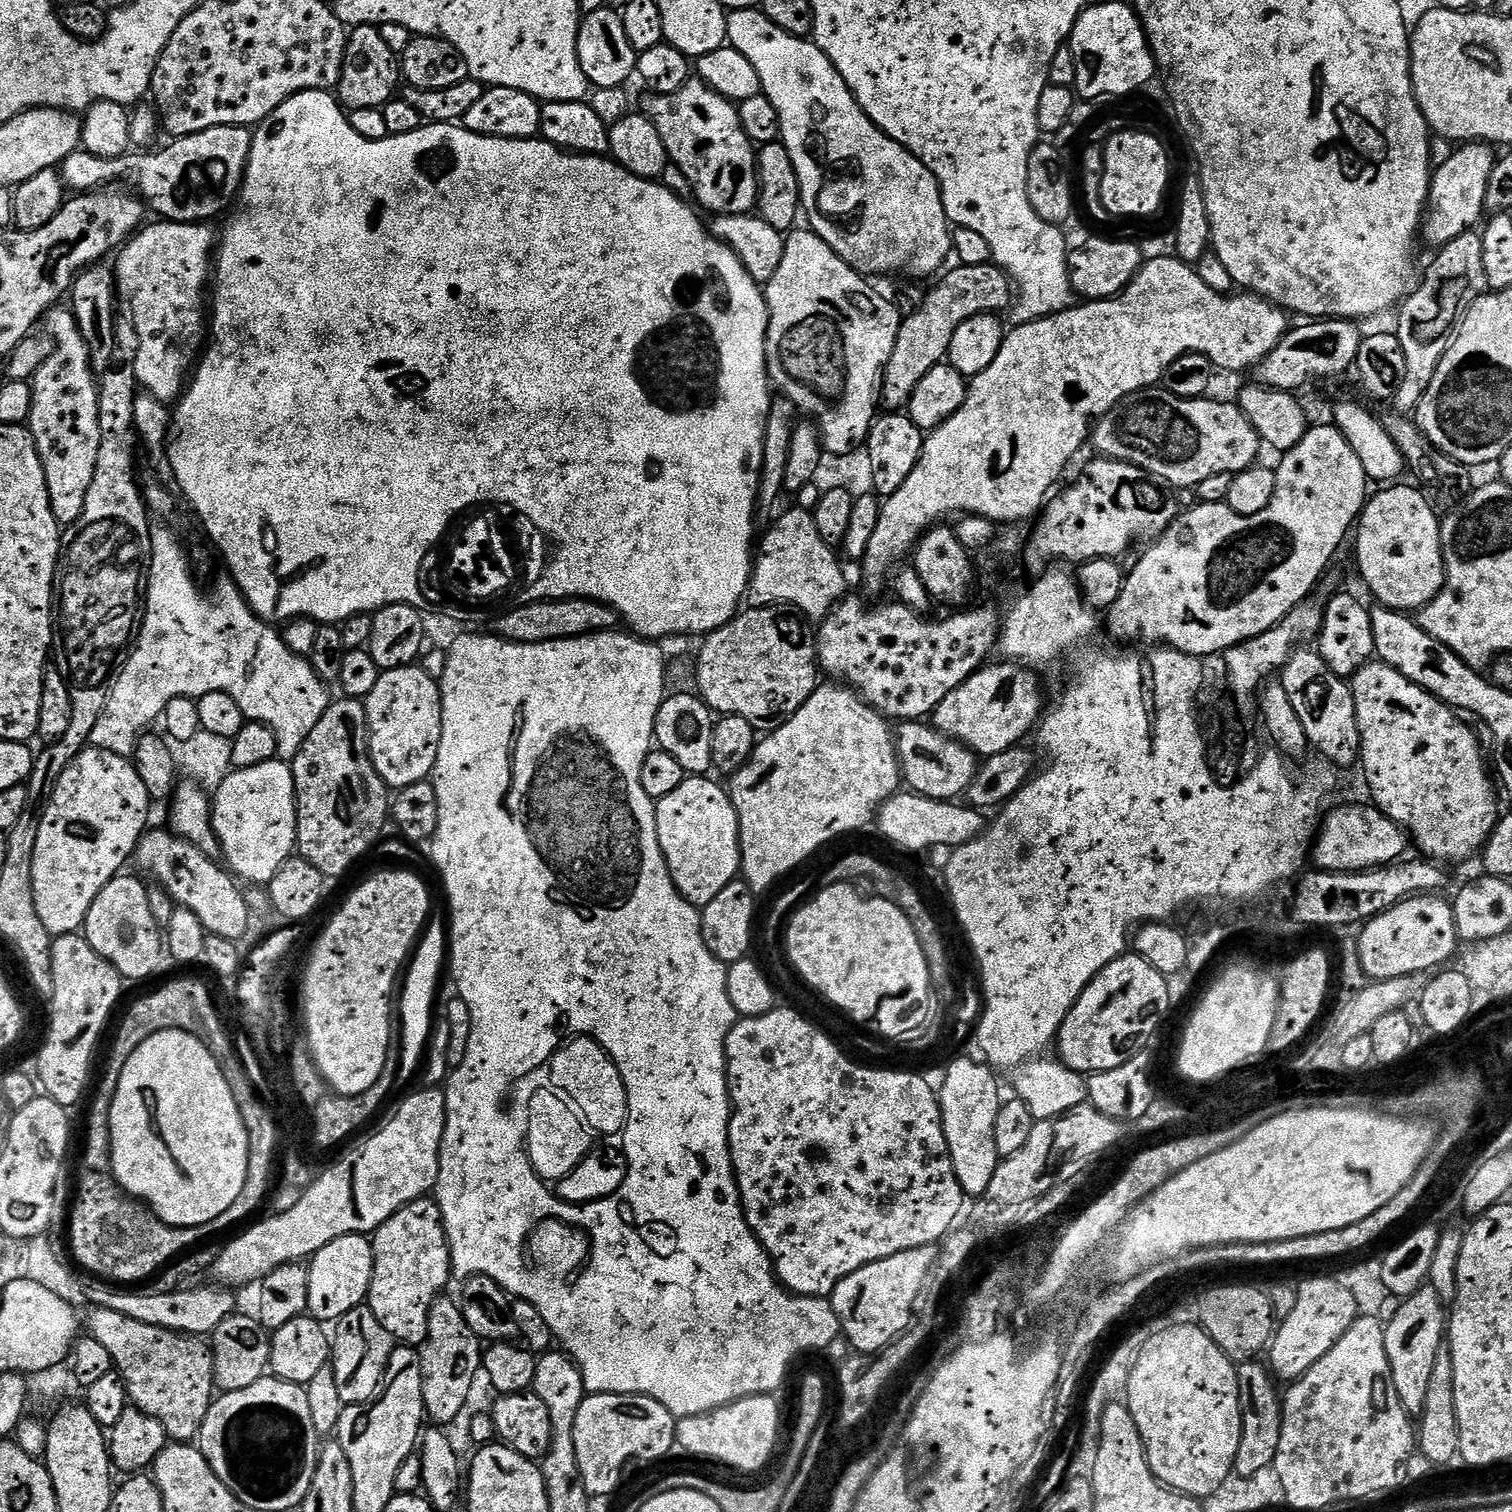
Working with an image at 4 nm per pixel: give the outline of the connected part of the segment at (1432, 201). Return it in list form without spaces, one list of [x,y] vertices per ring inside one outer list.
[[[1468,142],[1457,147],[1451,158],[1435,169],[1432,174],[1432,184],[1428,188],[1428,203],[1430,210],[1425,211],[1422,221],[1422,240],[1428,244],[1433,244],[1433,249],[1443,248],[1446,242],[1454,242],[1464,232],[1471,232],[1481,223],[1480,215],[1485,215],[1486,209],[1486,186],[1490,186],[1490,174],[1494,170],[1498,156],[1489,145],[1483,142]]]

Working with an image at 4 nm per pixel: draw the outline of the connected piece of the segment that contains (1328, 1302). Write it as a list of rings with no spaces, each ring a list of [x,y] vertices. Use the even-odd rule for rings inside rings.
[[[1320,1276],[1317,1280],[1308,1280],[1304,1285],[1296,1288],[1296,1301],[1290,1314],[1279,1321],[1270,1341],[1272,1364],[1270,1368],[1281,1381],[1295,1382],[1328,1353],[1330,1346],[1350,1330],[1356,1321],[1358,1311],[1352,1288],[1349,1285],[1339,1284],[1328,1276]]]

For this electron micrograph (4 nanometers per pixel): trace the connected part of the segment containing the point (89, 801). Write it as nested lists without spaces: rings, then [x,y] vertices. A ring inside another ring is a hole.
[[[89,746],[76,755],[70,762],[70,766],[66,766],[62,778],[58,778],[58,786],[54,790],[50,802],[40,816],[38,846],[34,846],[34,906],[38,906],[38,918],[42,918],[42,926],[46,926],[46,930],[52,937],[65,936],[71,932],[79,933],[84,927],[84,919],[90,910],[90,906],[94,906],[94,898],[98,898],[98,894],[102,889],[116,876],[125,871],[124,863],[127,860],[129,863],[133,859],[135,850],[140,845],[140,837],[144,835],[149,827],[148,804],[150,805],[150,797],[146,790],[146,785],[139,778],[138,770],[135,769],[133,761],[129,757],[119,756],[110,750]]]

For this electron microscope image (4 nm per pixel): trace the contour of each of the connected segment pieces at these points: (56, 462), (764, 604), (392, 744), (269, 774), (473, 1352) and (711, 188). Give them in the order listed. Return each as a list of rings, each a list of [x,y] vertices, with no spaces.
[[[57,306],[46,317],[48,332],[56,345],[49,356],[47,353],[41,359],[30,381],[32,405],[26,425],[32,433],[42,470],[46,474],[54,518],[61,526],[78,522],[82,506],[86,506],[86,490],[90,490],[90,482],[94,482],[94,466],[98,466],[100,441],[98,380],[92,371],[88,347],[82,338],[76,313],[65,308]]]
[[[794,508],[786,511],[767,532],[761,544],[759,541],[753,561],[752,578],[748,586],[746,604],[748,608],[760,609],[787,606],[796,609],[809,621],[819,622],[847,593],[846,578],[833,553],[833,547],[824,542],[818,533],[815,515],[808,509]]]
[[[409,666],[407,668],[389,668],[381,671],[378,682],[374,685],[374,690],[364,700],[364,709],[368,715],[368,753],[372,755],[372,765],[376,773],[384,780],[389,789],[399,790],[410,786],[414,782],[428,780],[432,775],[432,767],[436,765],[438,758],[438,742],[442,742],[442,698],[440,697],[440,685],[438,680],[424,672],[420,666]]]
[[[277,758],[262,762],[262,766],[232,770],[214,789],[211,802],[212,825],[223,863],[233,877],[249,880],[252,886],[266,886],[297,851],[296,787],[291,763]]]
[[[437,1298],[428,1315],[428,1339],[419,1349],[422,1362],[424,1385],[425,1417],[433,1425],[448,1426],[460,1416],[460,1411],[468,1404],[472,1396],[472,1387],[476,1384],[476,1375],[482,1372],[482,1341],[466,1326],[466,1318],[460,1313],[459,1303],[455,1299]]]
[[[689,78],[682,90],[674,94],[648,94],[645,97],[643,115],[654,122],[668,151],[669,161],[676,164],[692,184],[695,203],[716,216],[749,215],[757,207],[760,198],[760,183],[756,177],[757,149],[742,130],[739,107],[710,90],[710,86],[706,86],[699,78]]]

